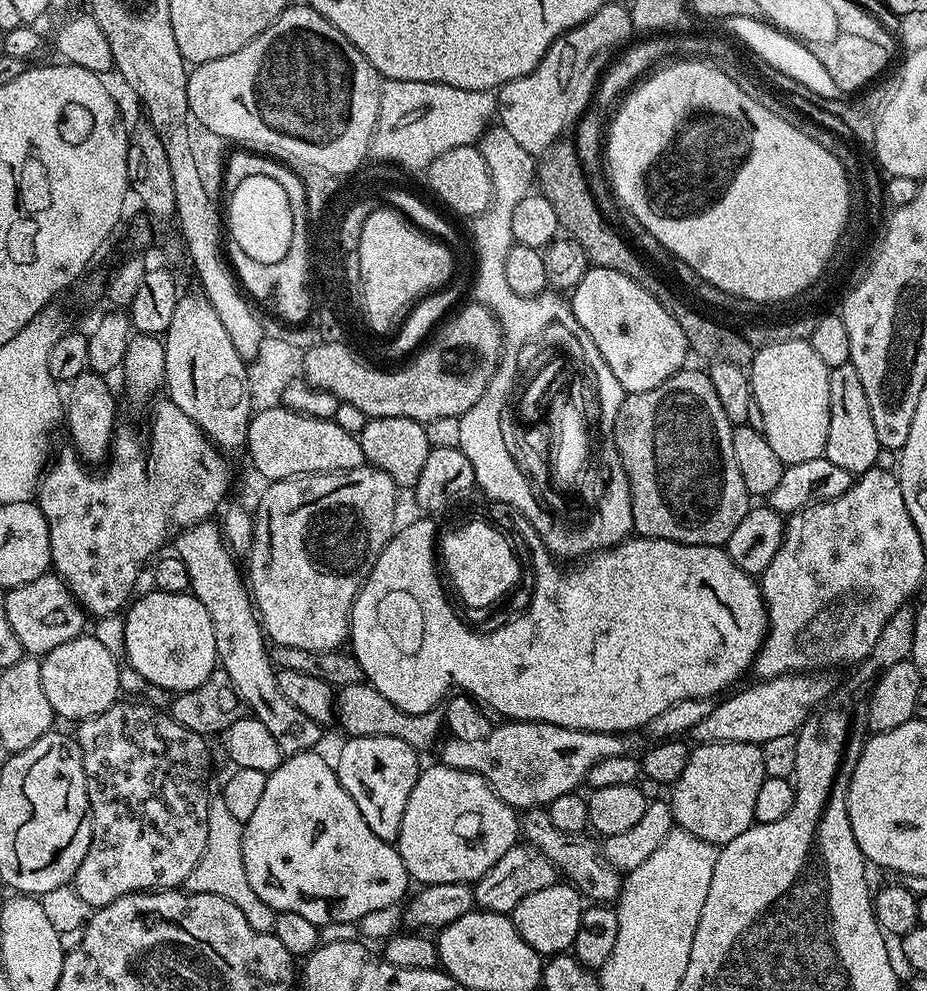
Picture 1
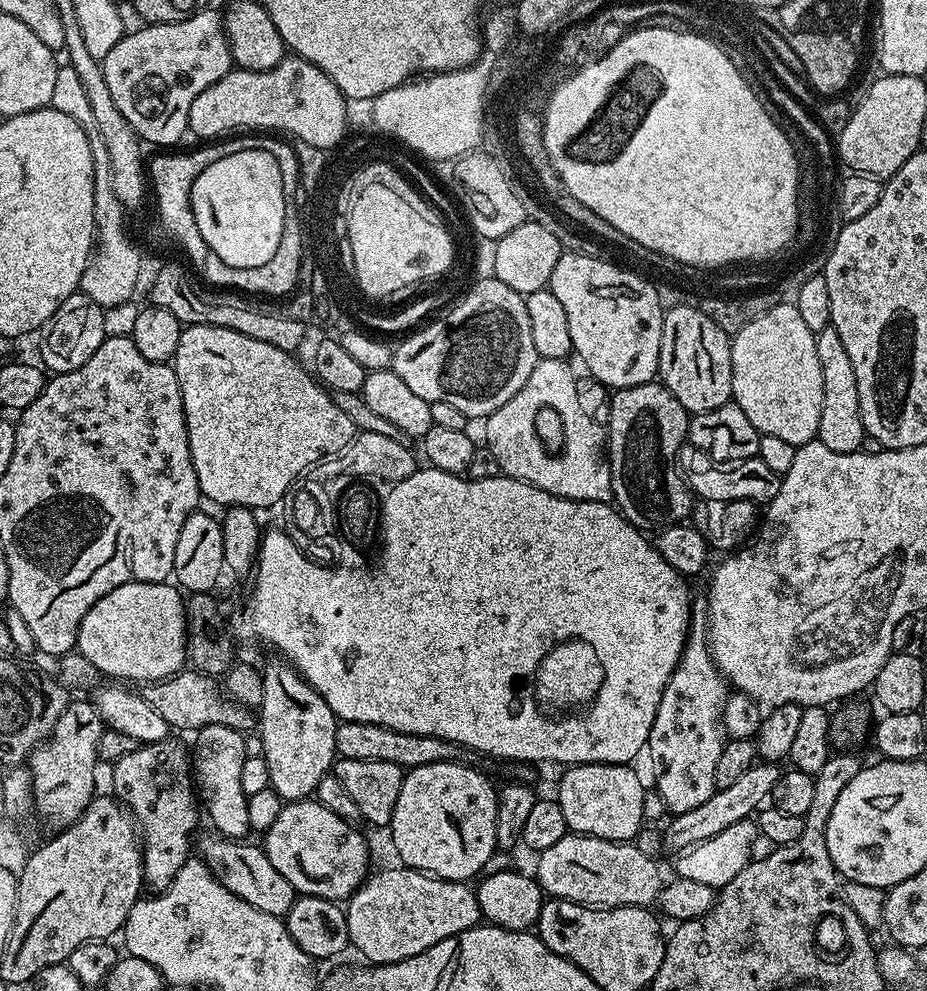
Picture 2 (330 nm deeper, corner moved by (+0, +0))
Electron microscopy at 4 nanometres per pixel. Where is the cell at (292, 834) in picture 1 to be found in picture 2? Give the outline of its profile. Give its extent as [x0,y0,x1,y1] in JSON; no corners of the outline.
[262,798,370,902]

